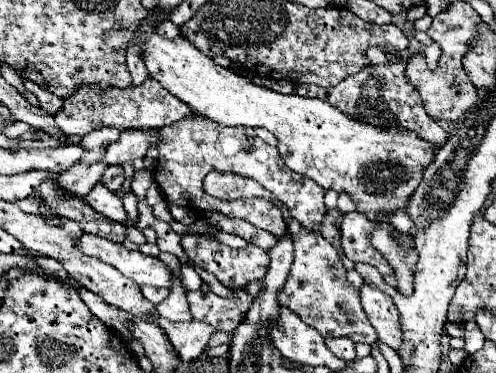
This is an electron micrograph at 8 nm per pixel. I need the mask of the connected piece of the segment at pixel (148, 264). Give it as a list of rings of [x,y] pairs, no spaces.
[[[86,233],[78,241],[78,249],[84,255],[114,265],[122,275],[126,275],[138,285],[154,285],[170,289],[172,273],[158,257],[144,255],[142,251],[130,251],[120,243],[112,243],[98,235],[86,235]]]

